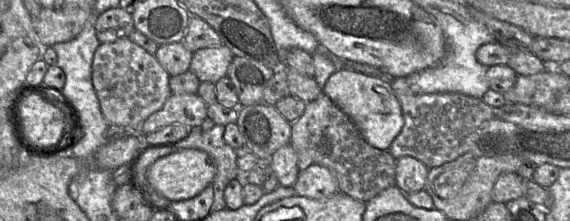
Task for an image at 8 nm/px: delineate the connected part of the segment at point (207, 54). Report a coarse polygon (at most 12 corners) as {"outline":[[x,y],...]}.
{"outline":[[224,44],[198,49],[189,69],[200,82],[227,76],[233,57]]}

